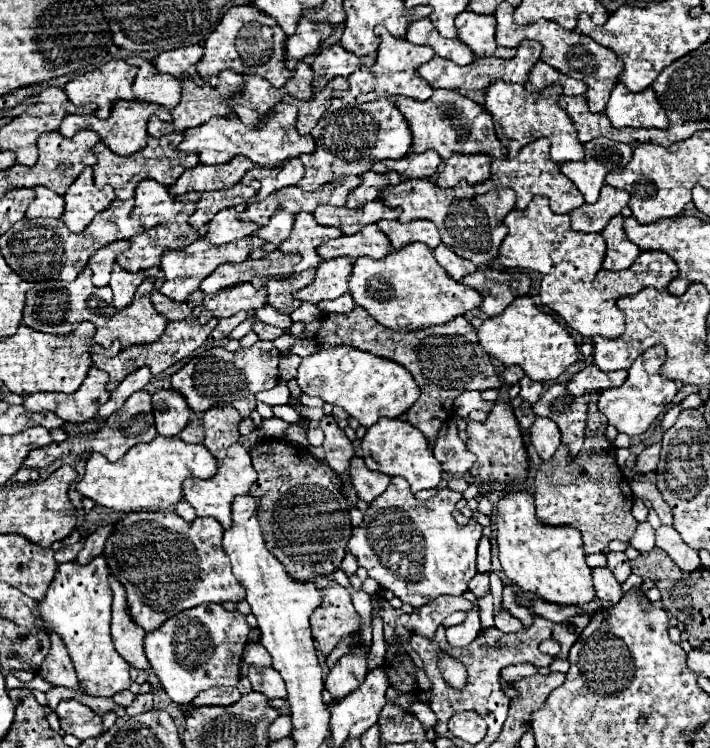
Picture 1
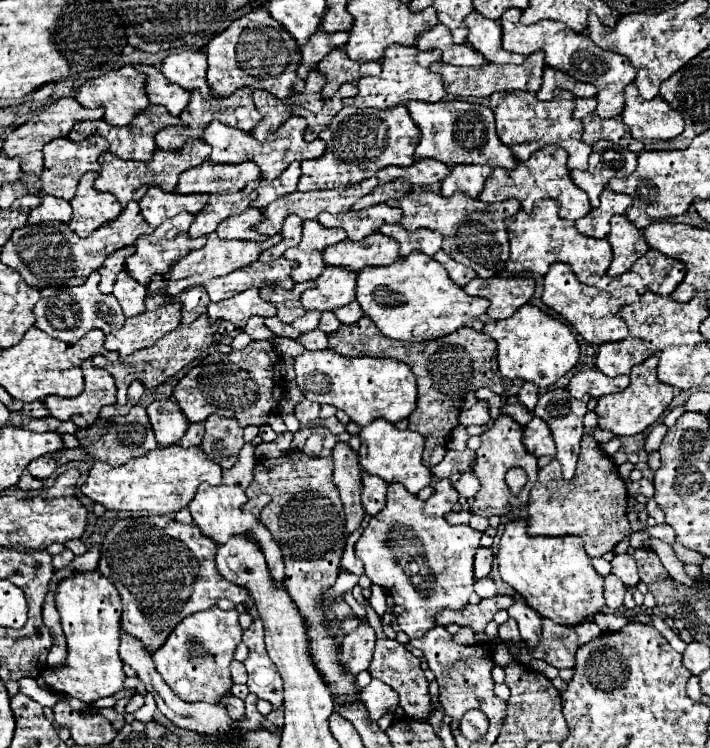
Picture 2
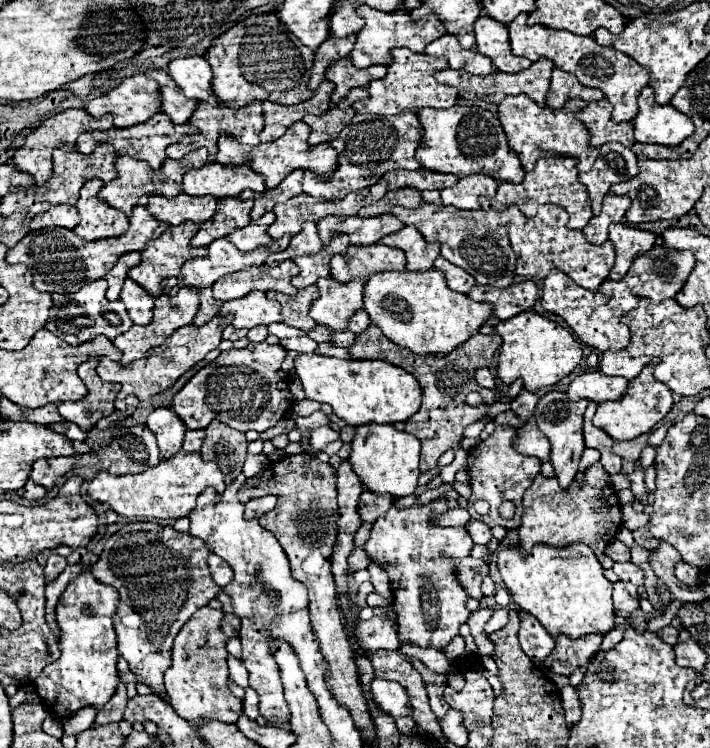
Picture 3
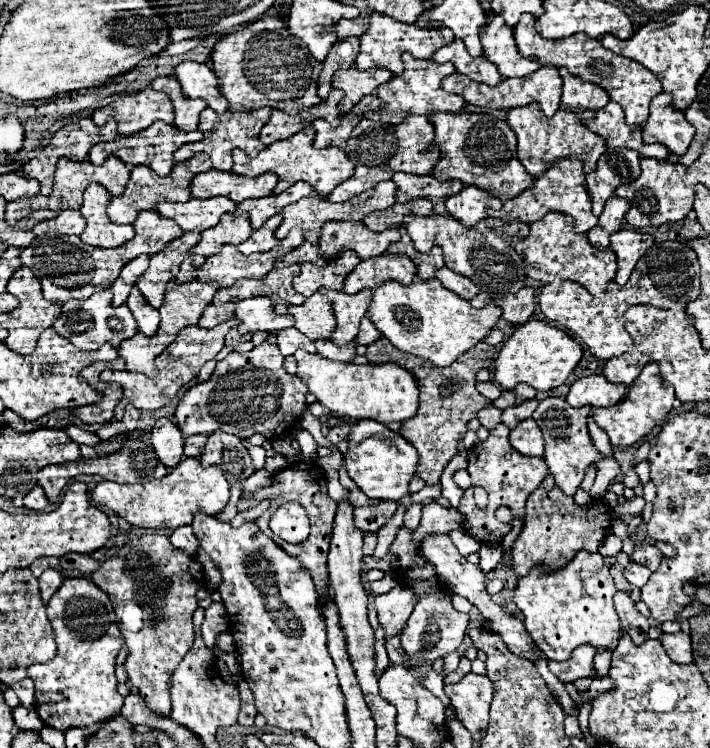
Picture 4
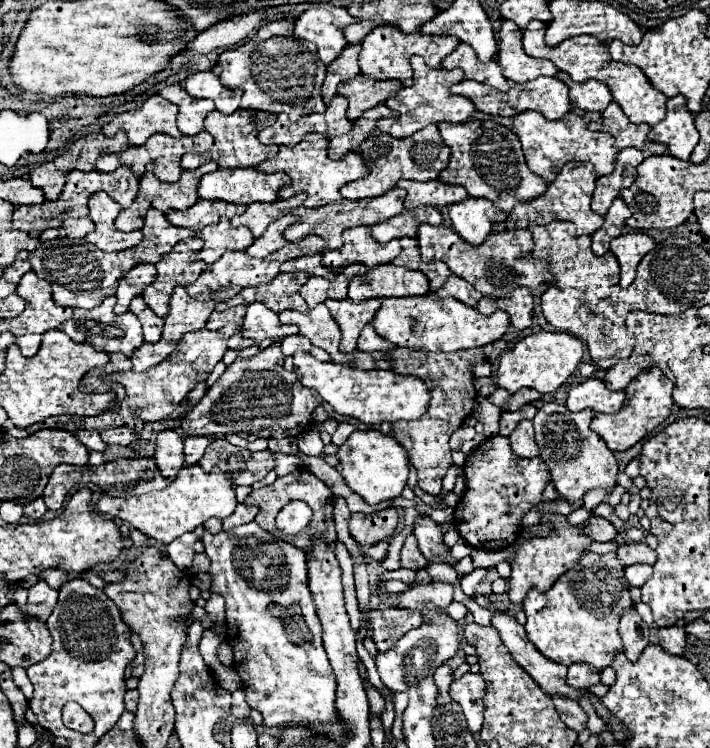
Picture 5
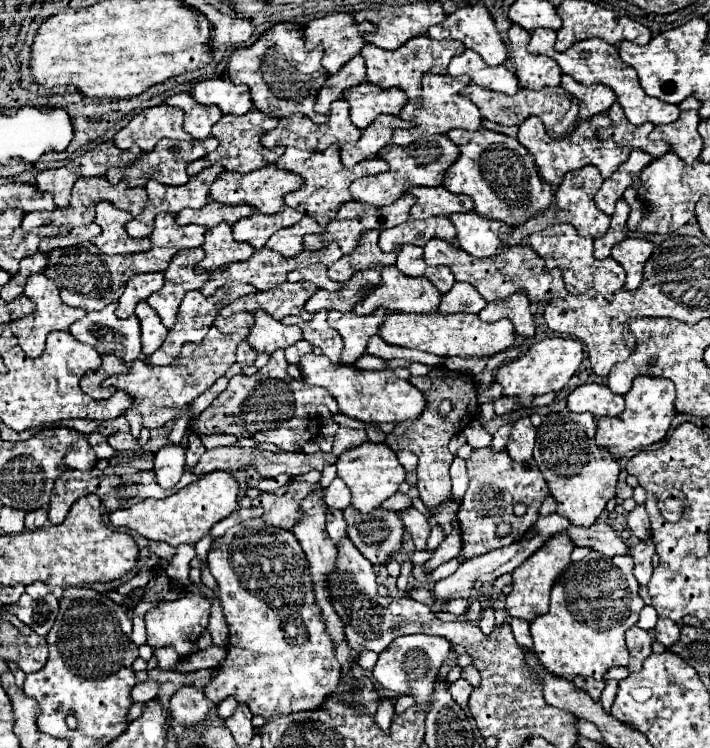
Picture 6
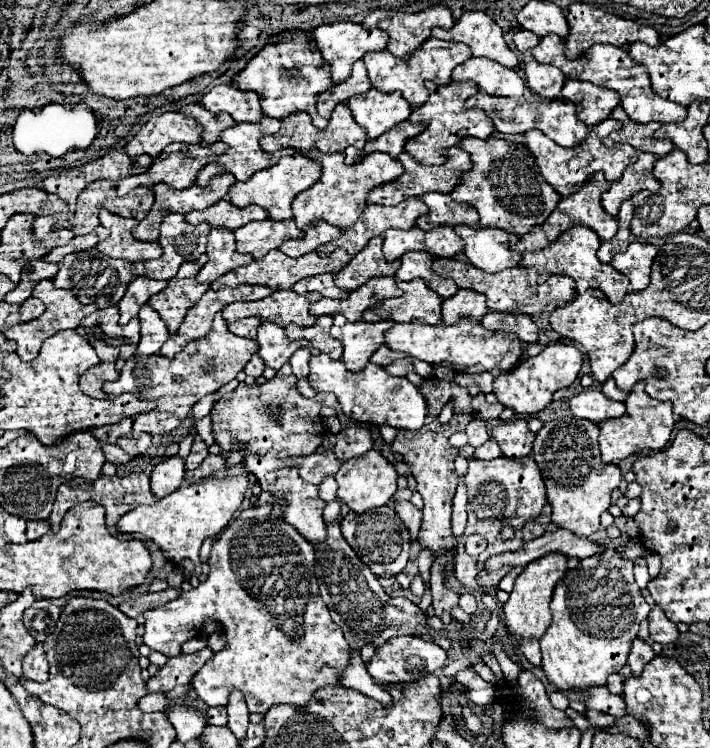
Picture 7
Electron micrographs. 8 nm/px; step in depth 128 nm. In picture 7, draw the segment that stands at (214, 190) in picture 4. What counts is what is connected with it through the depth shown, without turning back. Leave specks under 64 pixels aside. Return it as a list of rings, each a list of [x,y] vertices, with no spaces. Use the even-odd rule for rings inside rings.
[[[284,156],[278,160],[278,164],[256,172],[250,180],[232,184],[228,190],[228,198],[230,198],[230,204],[234,204],[238,208],[244,208],[248,204],[258,204],[260,208],[264,208],[268,212],[268,216],[272,220],[286,220],[286,218],[292,218],[292,208],[290,208],[292,198],[298,192],[310,188],[318,178],[320,178],[320,166],[316,162],[312,162],[310,158]]]

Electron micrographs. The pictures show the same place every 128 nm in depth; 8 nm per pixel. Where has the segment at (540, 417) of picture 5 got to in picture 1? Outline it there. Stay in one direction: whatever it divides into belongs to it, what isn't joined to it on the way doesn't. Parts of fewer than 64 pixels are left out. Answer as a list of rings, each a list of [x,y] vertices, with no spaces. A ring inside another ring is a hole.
[[[552,384],[532,408],[536,416],[546,416],[558,424],[562,432],[562,444],[568,444],[572,456],[580,452],[584,442],[588,396],[576,398],[566,390],[566,386]]]

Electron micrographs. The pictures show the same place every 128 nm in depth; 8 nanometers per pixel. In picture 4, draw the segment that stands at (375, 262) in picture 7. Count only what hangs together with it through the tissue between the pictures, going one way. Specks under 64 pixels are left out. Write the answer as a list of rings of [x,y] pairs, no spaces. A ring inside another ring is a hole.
[[[326,222],[320,234],[320,254],[332,258],[352,248],[364,260],[384,254],[388,244],[396,240],[400,240],[398,226],[390,226],[384,232],[372,232],[364,222]]]

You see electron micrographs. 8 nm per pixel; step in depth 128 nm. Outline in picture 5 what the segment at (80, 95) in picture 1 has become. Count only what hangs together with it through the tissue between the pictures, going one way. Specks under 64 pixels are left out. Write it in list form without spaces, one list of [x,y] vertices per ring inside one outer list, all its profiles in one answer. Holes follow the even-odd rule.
[[[150,96],[140,108],[120,112],[112,122],[102,126],[104,136],[114,136],[114,132],[124,130],[128,134],[130,144],[140,146],[148,140],[148,136],[156,132],[164,132],[170,136],[182,136],[176,126],[176,104],[164,100],[162,96]]]

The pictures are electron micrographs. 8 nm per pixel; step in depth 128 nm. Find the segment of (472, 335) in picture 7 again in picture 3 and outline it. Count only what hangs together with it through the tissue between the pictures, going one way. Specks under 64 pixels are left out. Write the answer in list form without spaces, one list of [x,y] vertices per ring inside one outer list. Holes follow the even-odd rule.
[[[430,268],[422,272],[390,270],[372,274],[364,284],[364,310],[394,344],[416,354],[448,354],[490,318],[492,304],[474,302],[466,294],[450,290],[444,272]]]

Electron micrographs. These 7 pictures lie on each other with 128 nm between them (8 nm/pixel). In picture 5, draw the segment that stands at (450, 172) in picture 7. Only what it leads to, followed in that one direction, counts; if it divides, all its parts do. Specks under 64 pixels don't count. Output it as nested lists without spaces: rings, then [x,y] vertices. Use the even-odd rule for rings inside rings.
[[[430,124],[418,132],[414,132],[408,138],[394,138],[390,134],[384,134],[380,130],[376,130],[372,136],[368,136],[358,148],[356,154],[360,154],[364,158],[364,164],[368,166],[368,174],[356,182],[348,182],[340,188],[340,196],[344,200],[358,200],[358,198],[372,198],[372,196],[380,196],[386,190],[394,188],[396,182],[400,178],[408,178],[408,180],[436,180],[440,170],[444,170],[444,166],[448,164],[448,156],[450,156],[450,148],[446,148],[446,144],[440,138],[438,126]]]

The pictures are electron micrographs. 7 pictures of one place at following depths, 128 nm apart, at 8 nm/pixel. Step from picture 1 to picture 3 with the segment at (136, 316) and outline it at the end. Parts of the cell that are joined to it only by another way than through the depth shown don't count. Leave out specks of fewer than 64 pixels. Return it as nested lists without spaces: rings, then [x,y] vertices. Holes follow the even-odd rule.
[[[180,288],[180,292],[176,296],[172,296],[172,298],[170,296],[164,296],[162,302],[158,302],[154,306],[154,318],[152,318],[150,324],[146,324],[146,326],[136,326],[134,324],[128,332],[124,332],[118,338],[114,338],[112,344],[122,352],[120,364],[130,364],[132,360],[136,360],[140,356],[146,356],[146,352],[150,348],[162,344],[164,338],[168,338],[176,328],[190,324],[192,318],[194,318],[194,314],[196,314],[196,310],[198,310],[198,304],[200,302],[198,302],[198,296],[196,296],[196,290],[194,288]]]

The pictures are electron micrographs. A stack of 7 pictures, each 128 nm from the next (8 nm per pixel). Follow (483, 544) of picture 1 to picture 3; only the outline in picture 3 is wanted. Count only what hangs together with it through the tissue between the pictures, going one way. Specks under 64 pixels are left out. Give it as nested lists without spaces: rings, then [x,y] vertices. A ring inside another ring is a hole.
[[[468,556],[466,560],[460,562],[460,568],[456,568],[456,572],[460,572],[460,584],[468,588],[468,596],[482,600],[480,584],[482,584],[482,578],[488,576],[488,562]]]

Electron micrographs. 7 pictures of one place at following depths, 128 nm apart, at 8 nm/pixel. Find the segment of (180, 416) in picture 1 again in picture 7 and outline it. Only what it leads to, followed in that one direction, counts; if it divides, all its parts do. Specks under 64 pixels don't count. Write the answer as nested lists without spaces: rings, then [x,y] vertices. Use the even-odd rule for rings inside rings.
[[[180,456],[162,458],[162,462],[154,466],[150,476],[150,486],[156,498],[172,494],[174,490],[178,490],[182,482],[184,482],[184,460]]]

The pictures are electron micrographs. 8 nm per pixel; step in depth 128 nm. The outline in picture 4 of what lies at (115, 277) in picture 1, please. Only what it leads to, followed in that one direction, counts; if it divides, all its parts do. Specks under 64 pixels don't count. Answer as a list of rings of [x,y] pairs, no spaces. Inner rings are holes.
[[[136,286],[132,288],[132,292],[130,292],[128,300],[126,300],[126,306],[128,306],[130,312],[134,314],[140,332],[146,334],[146,336],[152,336],[152,334],[156,332],[158,324],[160,324],[160,314],[158,314],[156,308],[152,308],[152,306],[144,300],[142,292],[140,292]]]

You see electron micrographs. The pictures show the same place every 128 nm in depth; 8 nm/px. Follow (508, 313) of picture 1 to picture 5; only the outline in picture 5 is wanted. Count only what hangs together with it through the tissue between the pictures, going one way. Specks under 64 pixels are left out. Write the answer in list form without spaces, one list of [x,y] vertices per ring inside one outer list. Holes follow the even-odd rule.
[[[546,330],[528,334],[526,338],[518,340],[512,350],[508,350],[500,356],[498,374],[496,374],[498,386],[506,388],[512,394],[524,386],[534,388],[540,394],[554,392],[576,370],[578,362],[582,360],[582,354],[584,354],[584,344],[578,338],[574,338],[572,334],[546,332]]]

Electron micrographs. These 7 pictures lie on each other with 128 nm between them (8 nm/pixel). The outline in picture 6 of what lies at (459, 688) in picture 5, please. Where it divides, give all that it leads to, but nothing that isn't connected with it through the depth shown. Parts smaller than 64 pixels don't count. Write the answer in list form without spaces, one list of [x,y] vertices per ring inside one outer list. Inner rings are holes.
[[[460,678],[460,680],[456,680],[454,684],[450,684],[450,694],[452,694],[452,698],[460,704],[460,708],[468,714],[468,712],[470,712],[468,700],[470,700],[470,694],[472,694],[472,684],[470,684],[468,680]]]

